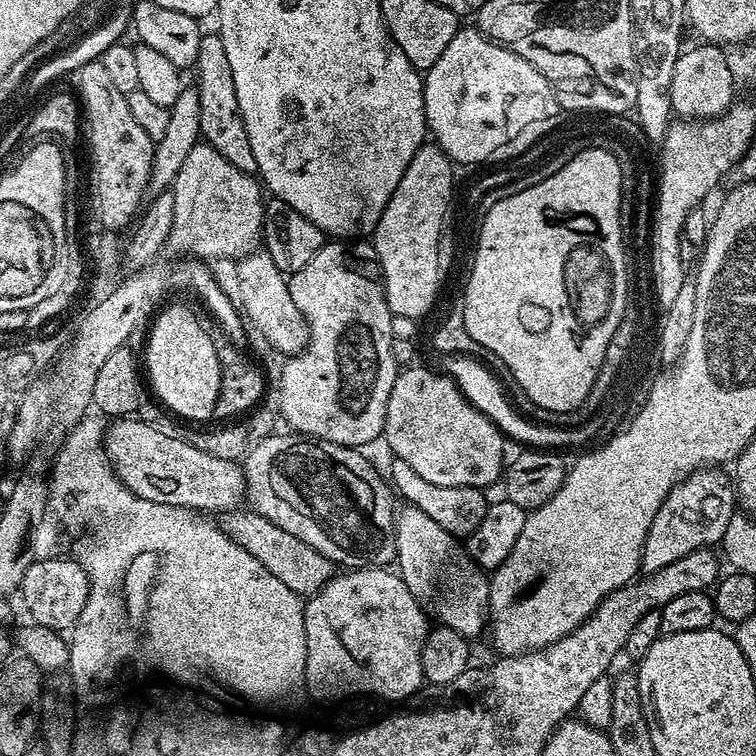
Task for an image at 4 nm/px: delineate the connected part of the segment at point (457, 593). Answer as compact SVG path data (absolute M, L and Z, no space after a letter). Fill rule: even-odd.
M404 504L397 513L395 563L406 586L410 586L410 594L437 625L458 630L458 634L469 638L489 627L489 577L484 569L468 557L465 545L457 537L442 530L434 518L426 518L412 504Z

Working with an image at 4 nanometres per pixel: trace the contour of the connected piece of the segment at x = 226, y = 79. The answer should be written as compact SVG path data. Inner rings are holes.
M219 34L201 35L195 72L194 87L199 94L198 110L203 143L214 146L214 150L218 150L218 154L222 154L230 166L238 166L238 170L243 172L255 173L254 150L250 150L246 122L242 122L242 110L238 110L238 94L234 91L234 74L230 70L230 61L226 59L226 46L222 46Z

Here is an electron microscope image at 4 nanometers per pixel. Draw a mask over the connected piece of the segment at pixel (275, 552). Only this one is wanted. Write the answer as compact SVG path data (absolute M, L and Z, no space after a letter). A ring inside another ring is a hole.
M233 509L230 512L221 512L218 516L220 529L228 535L246 554L251 554L253 558L258 558L274 578L279 578L289 590L294 590L302 598L307 598L318 594L326 582L330 582L334 575L334 565L330 558L318 554L314 546L306 546L306 542L298 542L294 534L289 534L282 530L282 526L274 526L262 514L251 510Z

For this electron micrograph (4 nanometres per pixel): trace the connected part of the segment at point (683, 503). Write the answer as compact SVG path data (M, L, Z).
M705 466L691 472L685 480L672 485L670 494L666 494L662 506L658 506L658 514L648 521L640 572L662 570L662 566L670 566L670 562L678 562L678 558L686 558L686 554L694 554L694 550L715 549L737 512L736 489L723 467Z

